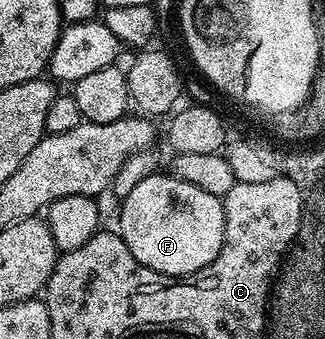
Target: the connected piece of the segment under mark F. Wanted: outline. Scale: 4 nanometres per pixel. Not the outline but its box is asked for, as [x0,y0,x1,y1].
[118,172,225,277]

